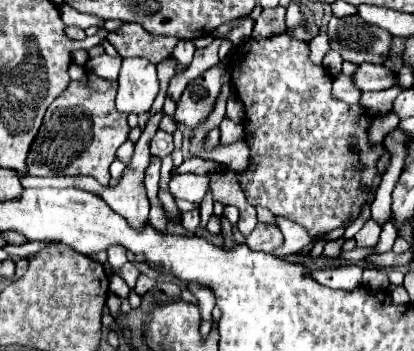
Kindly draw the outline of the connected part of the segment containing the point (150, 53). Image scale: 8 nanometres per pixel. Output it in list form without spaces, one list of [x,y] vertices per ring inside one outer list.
[[[122,24],[116,32],[108,32],[106,40],[122,58],[142,56],[152,64],[168,58],[168,54],[172,54],[174,46],[178,44],[178,40],[172,36],[148,36],[140,24]]]

